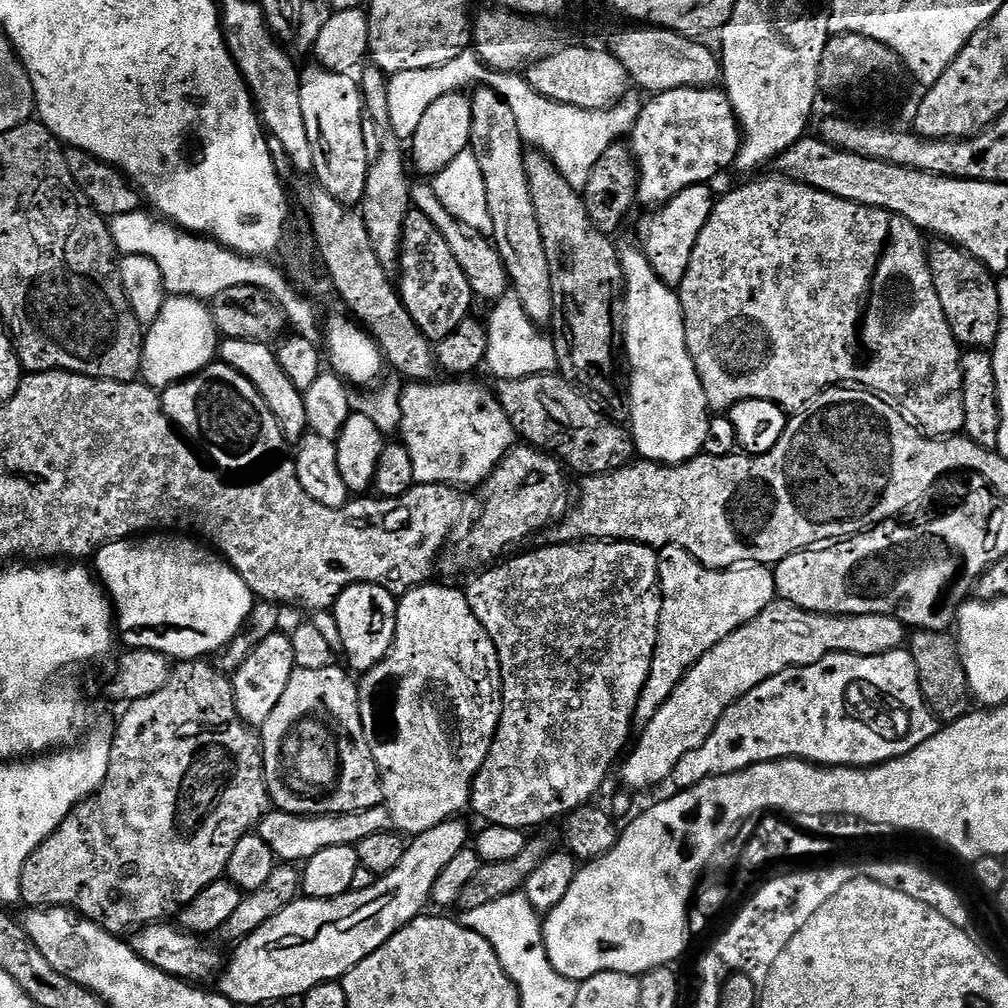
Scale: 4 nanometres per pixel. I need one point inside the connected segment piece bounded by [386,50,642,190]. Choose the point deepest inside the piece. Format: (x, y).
(574, 138)

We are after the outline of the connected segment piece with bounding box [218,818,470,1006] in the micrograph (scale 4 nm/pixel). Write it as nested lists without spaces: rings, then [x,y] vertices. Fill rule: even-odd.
[[[460,818],[447,820],[434,826],[434,830],[426,830],[415,837],[405,847],[402,862],[398,862],[398,866],[394,866],[390,874],[379,877],[374,886],[370,886],[370,890],[349,890],[329,900],[297,898],[280,913],[274,914],[258,930],[254,930],[231,949],[232,957],[227,957],[226,967],[219,977],[219,995],[225,996],[233,1006],[264,1004],[267,1000],[288,1000],[291,996],[300,998],[311,988],[324,984],[327,980],[339,981],[354,966],[358,966],[362,958],[374,954],[374,950],[382,947],[394,933],[421,915],[427,909],[424,907],[429,907],[438,874],[442,874],[442,870],[446,870],[446,865],[454,859],[454,854],[461,852],[469,843],[470,832],[468,836],[468,828],[462,821]]]

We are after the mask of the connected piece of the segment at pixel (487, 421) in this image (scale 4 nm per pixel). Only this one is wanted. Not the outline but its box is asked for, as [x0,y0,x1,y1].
[399,378,518,486]

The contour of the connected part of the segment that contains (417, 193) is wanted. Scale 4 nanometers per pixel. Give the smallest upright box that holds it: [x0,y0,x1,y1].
[412,182,509,302]

